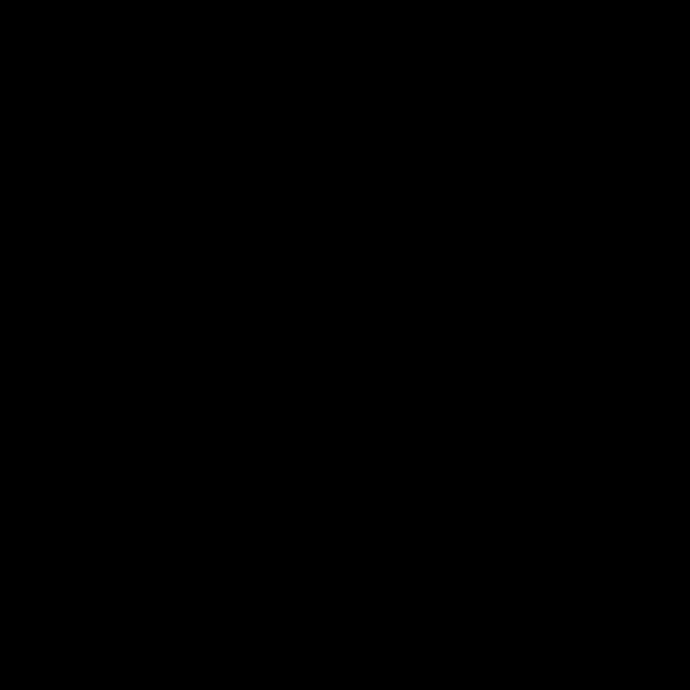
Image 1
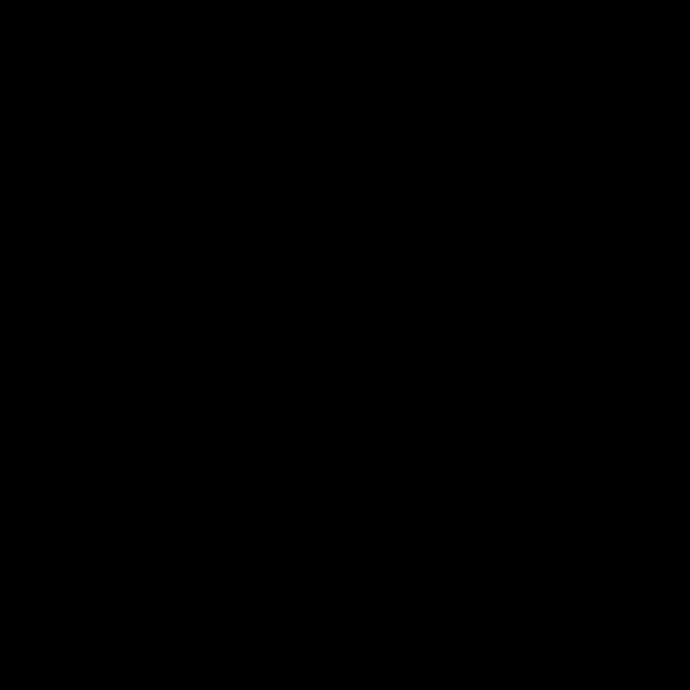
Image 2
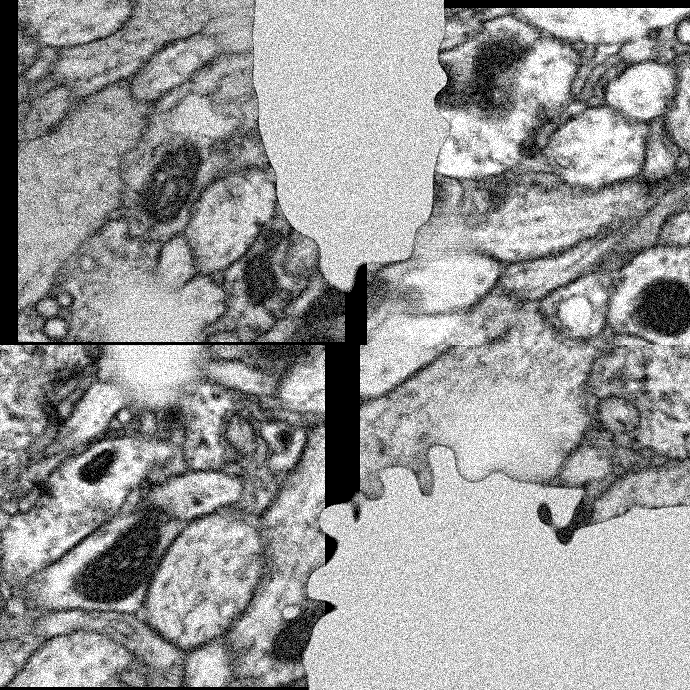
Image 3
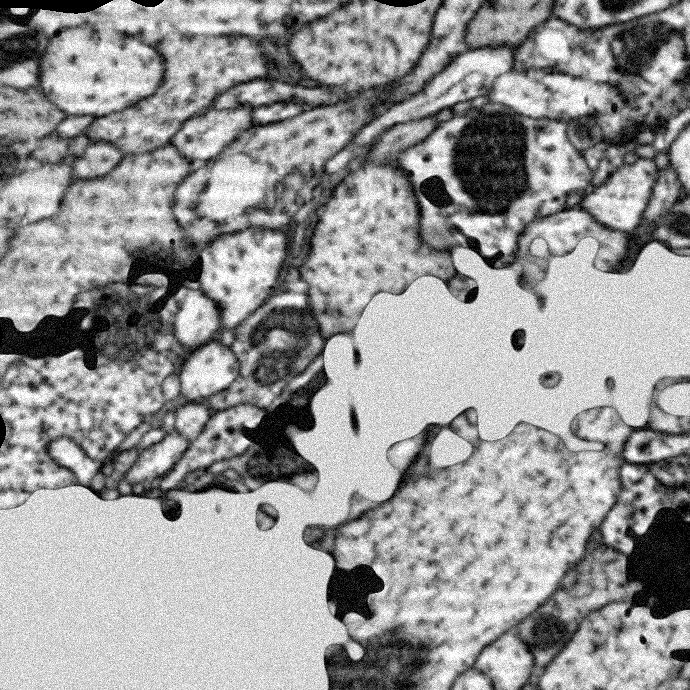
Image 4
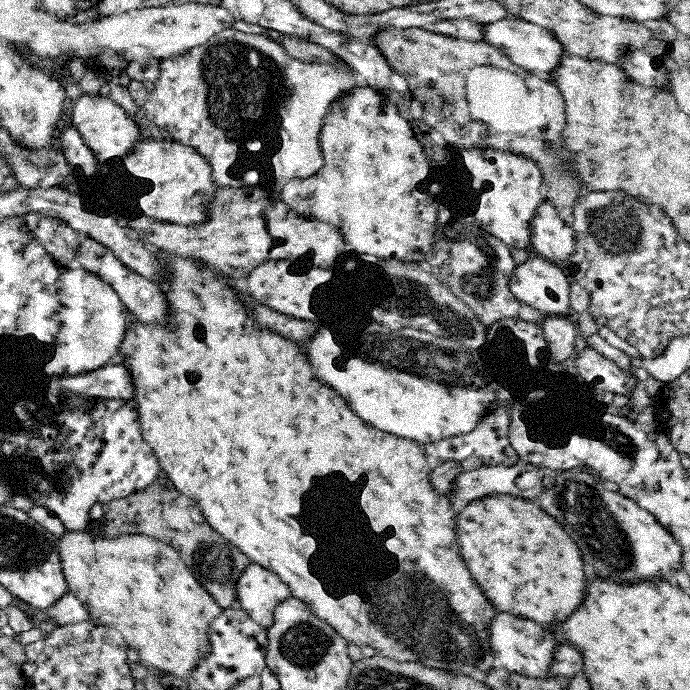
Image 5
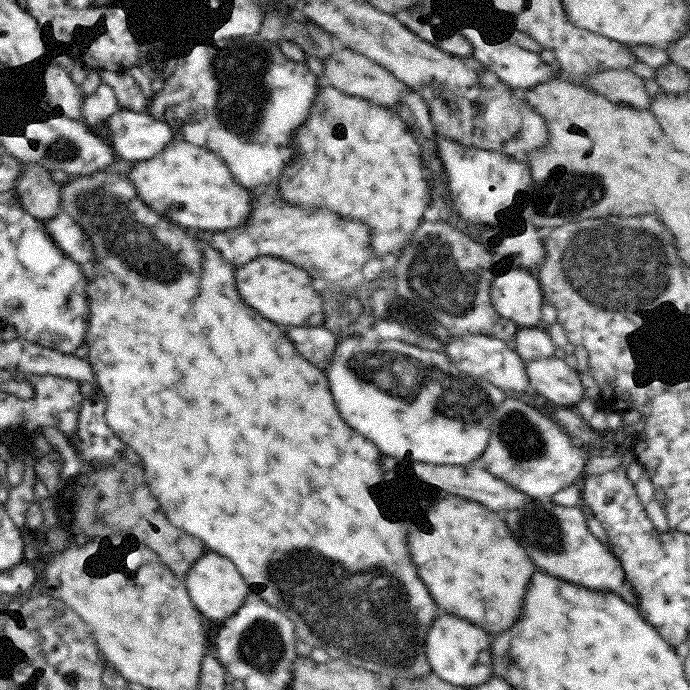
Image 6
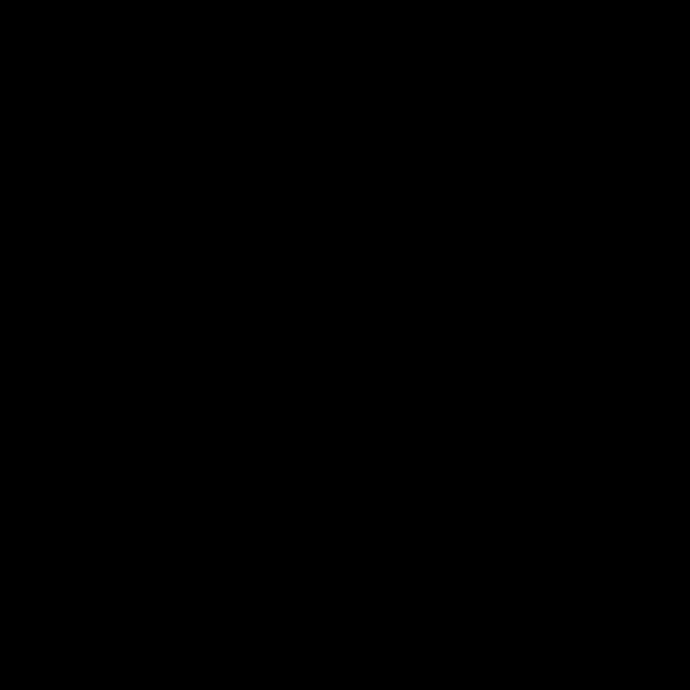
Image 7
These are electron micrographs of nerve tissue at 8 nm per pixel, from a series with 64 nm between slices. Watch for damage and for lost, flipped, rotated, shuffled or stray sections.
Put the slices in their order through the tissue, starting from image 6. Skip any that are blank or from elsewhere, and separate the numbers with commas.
6, 4, 5, 3

